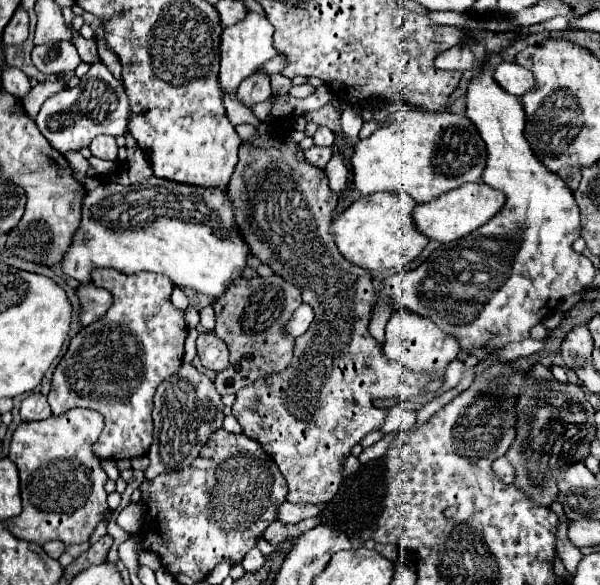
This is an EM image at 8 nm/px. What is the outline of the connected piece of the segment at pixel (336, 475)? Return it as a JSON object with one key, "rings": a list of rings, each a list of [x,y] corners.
{"rings":[[[288,140],[284,142],[288,144],[284,150],[264,150],[244,142],[240,146],[238,164],[228,188],[230,196],[234,196],[236,224],[246,236],[246,242],[250,242],[250,252],[268,264],[286,282],[304,286],[302,300],[314,308],[316,318],[314,324],[310,324],[310,328],[300,338],[296,338],[294,358],[286,372],[278,372],[266,380],[258,380],[252,386],[242,388],[236,394],[232,414],[240,422],[242,434],[258,440],[282,470],[288,482],[286,500],[292,504],[324,506],[334,498],[344,480],[344,462],[352,454],[352,446],[360,444],[364,436],[378,430],[388,416],[388,408],[374,406],[374,400],[380,398],[406,402],[418,394],[424,394],[434,376],[430,372],[406,370],[396,360],[386,358],[382,344],[378,344],[368,332],[372,308],[376,302],[372,274],[370,270],[360,268],[358,264],[344,258],[334,244],[334,234],[330,230],[338,198],[328,188],[326,172],[298,160],[294,156],[298,144]]]}

